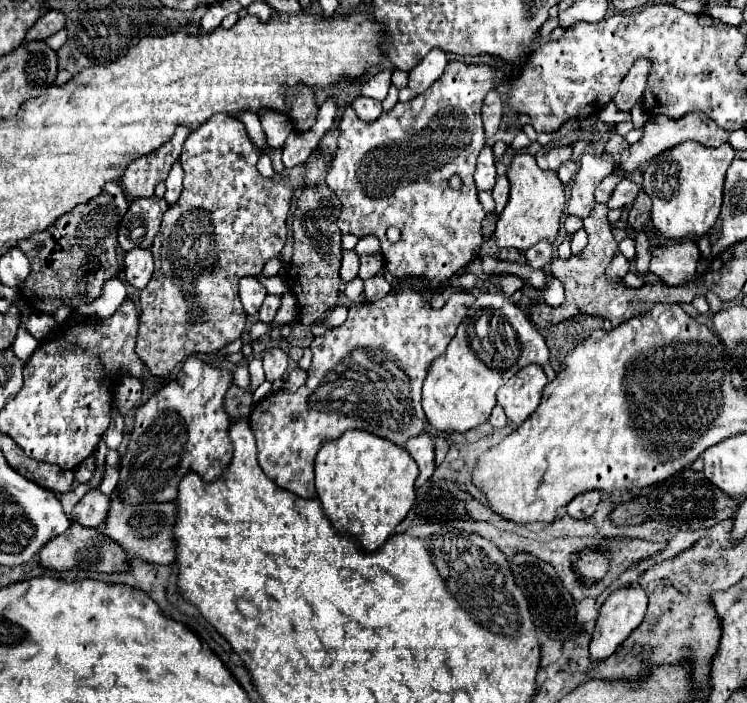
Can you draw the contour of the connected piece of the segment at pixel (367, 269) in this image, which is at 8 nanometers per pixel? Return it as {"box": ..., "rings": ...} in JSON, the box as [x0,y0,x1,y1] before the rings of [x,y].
{"box":[359,251,385,279],"rings":[[[383,251],[375,253],[375,255],[361,255],[361,269],[359,269],[359,277],[361,279],[369,279],[371,275],[379,273],[385,265],[385,257],[383,257]]]}

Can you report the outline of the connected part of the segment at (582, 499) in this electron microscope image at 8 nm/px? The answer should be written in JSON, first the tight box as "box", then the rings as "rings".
{"box":[567,491,601,519],"rings":[[[587,491],[587,493],[579,495],[579,497],[575,497],[575,501],[571,501],[567,505],[567,513],[575,519],[589,519],[597,509],[599,497],[601,497],[599,491]]]}

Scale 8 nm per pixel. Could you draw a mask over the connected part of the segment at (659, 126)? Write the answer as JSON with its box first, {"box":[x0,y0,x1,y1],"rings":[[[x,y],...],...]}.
{"box":[621,111,731,171],"rings":[[[691,111],[687,113],[687,117],[681,117],[681,119],[671,119],[671,117],[657,117],[657,121],[653,117],[649,117],[645,129],[643,129],[643,137],[629,145],[623,153],[621,153],[621,167],[625,171],[633,171],[637,167],[641,167],[643,163],[651,161],[655,155],[659,155],[661,151],[665,149],[671,149],[687,139],[691,141],[699,141],[701,145],[705,147],[717,147],[721,143],[725,143],[729,139],[731,131],[729,129],[719,129],[719,125],[715,125],[715,121],[711,121],[711,117],[707,117],[703,111]]]}

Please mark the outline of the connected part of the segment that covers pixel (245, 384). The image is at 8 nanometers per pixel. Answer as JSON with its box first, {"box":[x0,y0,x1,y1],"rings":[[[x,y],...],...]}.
{"box":[233,365,251,391],"rings":[[[239,365],[235,371],[233,371],[233,383],[239,385],[241,389],[249,391],[249,385],[251,385],[251,379],[249,379],[249,369],[245,365]]]}

